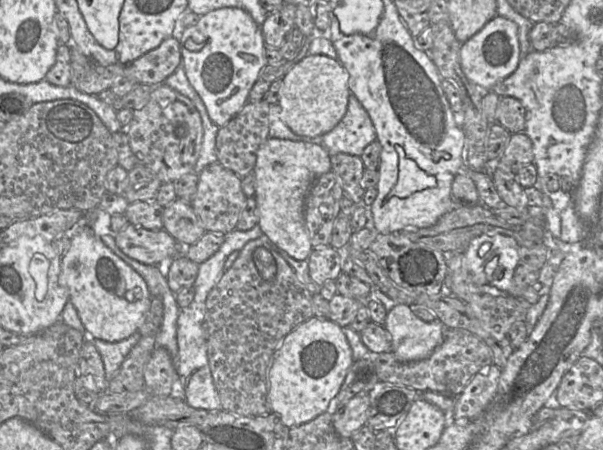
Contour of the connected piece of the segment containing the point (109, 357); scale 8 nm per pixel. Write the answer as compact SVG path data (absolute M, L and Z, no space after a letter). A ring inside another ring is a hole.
M137 331L130 337L118 342L106 342L101 339L95 339L84 333L86 340L92 342L101 355L105 378L109 383L117 374L122 362L127 357L131 349L140 340L140 333Z

